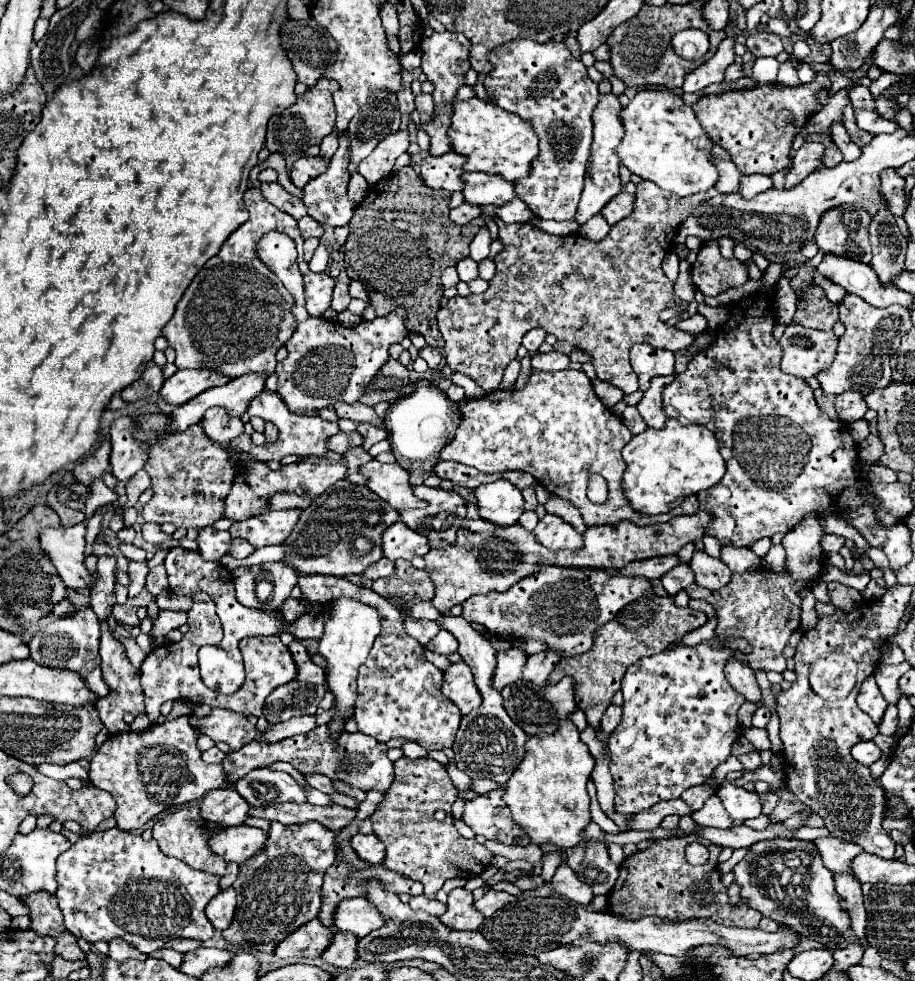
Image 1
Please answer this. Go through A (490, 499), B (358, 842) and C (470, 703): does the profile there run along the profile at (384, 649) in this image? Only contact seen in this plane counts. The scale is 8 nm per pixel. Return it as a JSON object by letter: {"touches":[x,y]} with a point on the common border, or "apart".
{"A":"apart","B":"apart","C":{"touches":[447,697]}}

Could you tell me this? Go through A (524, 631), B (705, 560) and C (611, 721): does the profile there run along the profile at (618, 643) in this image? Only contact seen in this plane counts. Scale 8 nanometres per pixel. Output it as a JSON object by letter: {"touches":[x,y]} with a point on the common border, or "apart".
{"A":{"touches":[605,624]},"B":"apart","C":{"touches":[603,713]}}

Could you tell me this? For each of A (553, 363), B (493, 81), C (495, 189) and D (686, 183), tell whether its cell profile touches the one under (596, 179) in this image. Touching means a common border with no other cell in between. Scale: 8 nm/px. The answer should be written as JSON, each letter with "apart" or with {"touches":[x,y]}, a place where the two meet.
{"A":"apart","B":{"touches":[588,156]},"C":"apart","D":{"touches":[622,136]}}

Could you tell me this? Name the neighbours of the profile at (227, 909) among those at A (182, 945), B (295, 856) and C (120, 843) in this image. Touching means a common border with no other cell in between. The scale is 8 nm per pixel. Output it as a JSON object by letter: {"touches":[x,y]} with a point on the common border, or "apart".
{"A":"apart","B":{"touches":[235,907]},"C":{"touches":[205,913]}}

